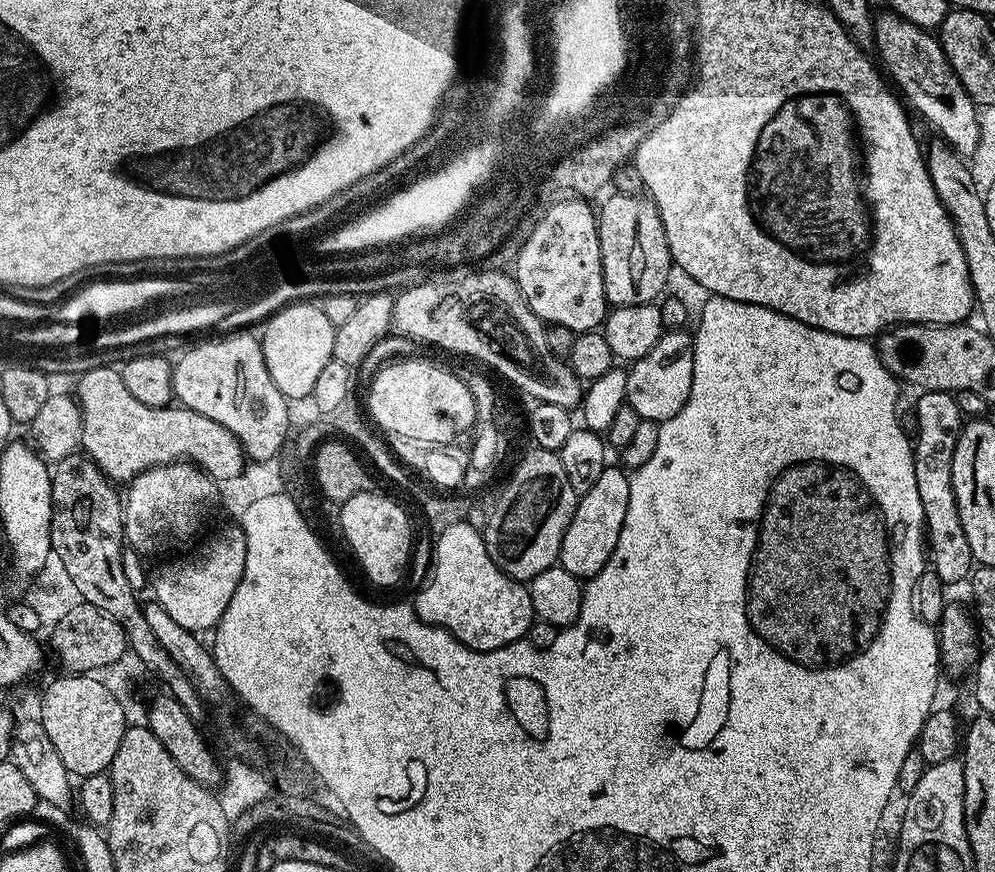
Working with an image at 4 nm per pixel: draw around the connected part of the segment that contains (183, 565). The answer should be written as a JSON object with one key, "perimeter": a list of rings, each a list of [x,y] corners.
{"perimeter":[[[233,526],[233,528],[224,528],[220,533],[217,534],[213,540],[208,540],[200,549],[197,550],[193,556],[188,556],[185,560],[172,560],[169,564],[164,564],[156,572],[150,580],[150,591],[152,590],[155,603],[162,606],[162,610],[166,610],[166,614],[170,614],[170,618],[174,618],[174,622],[178,622],[178,626],[182,626],[186,630],[197,634],[204,634],[204,631],[215,629],[216,625],[219,624],[222,614],[226,610],[226,606],[230,606],[230,598],[234,598],[234,590],[238,590],[238,582],[242,578],[242,570],[246,566],[246,538],[244,537],[244,529],[239,526]]]}

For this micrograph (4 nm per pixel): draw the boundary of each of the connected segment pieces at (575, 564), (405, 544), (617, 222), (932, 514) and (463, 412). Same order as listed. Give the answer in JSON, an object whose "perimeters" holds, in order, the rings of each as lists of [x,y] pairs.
{"perimeters":[[[[606,466],[598,482],[590,486],[577,499],[574,518],[570,518],[570,526],[566,526],[566,534],[560,547],[559,567],[570,570],[570,574],[581,578],[591,578],[606,566],[610,554],[614,554],[614,546],[618,546],[618,534],[622,534],[622,526],[626,522],[626,510],[632,501],[632,481],[623,467]]],[[[359,492],[341,503],[340,532],[349,550],[356,555],[365,578],[380,588],[392,588],[403,578],[412,556],[412,520],[398,501],[380,492]]],[[[647,195],[610,196],[598,208],[596,222],[604,271],[604,296],[612,306],[651,304],[661,295],[659,292],[668,280],[668,271],[673,271],[674,268],[662,218],[658,214],[656,203]]],[[[921,391],[920,396],[916,400],[916,436],[914,432],[914,443],[912,446],[912,457],[914,458],[914,482],[918,482],[918,499],[922,502],[922,514],[924,515],[924,531],[926,533],[926,556],[930,561],[931,571],[936,572],[938,578],[941,580],[944,586],[950,586],[950,584],[956,584],[959,580],[967,581],[970,573],[974,568],[974,561],[970,554],[970,541],[966,539],[966,530],[962,530],[962,518],[958,518],[958,502],[956,501],[956,495],[954,494],[954,478],[952,477],[952,471],[954,470],[954,450],[958,446],[958,438],[960,437],[960,429],[962,427],[962,413],[955,395],[951,392],[926,392]]],[[[396,360],[386,365],[368,388],[366,412],[377,429],[384,428],[385,433],[402,434],[422,444],[453,443],[455,436],[467,433],[477,421],[474,399],[457,373],[447,372],[428,360]]]]}

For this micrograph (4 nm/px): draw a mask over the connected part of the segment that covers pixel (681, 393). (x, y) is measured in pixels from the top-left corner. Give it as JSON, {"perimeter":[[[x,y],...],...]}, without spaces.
{"perimeter":[[[668,330],[654,342],[654,346],[642,358],[638,358],[627,369],[628,403],[641,420],[663,422],[674,418],[690,394],[694,360],[692,358],[693,337],[684,330]]]}

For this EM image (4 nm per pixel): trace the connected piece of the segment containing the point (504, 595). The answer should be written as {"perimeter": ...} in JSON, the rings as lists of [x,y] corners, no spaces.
{"perimeter":[[[460,523],[439,532],[435,540],[432,580],[421,586],[414,599],[416,616],[446,629],[475,652],[523,641],[534,619],[530,594],[521,581],[510,578],[492,561],[481,529]]]}

